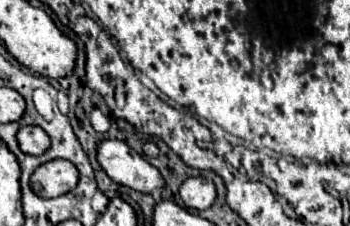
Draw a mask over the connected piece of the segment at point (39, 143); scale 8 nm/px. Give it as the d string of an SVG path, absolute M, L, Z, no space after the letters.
M34 125L20 127L16 133L16 139L18 139L20 151L26 155L42 155L46 151L46 147L50 147L50 139L44 133L44 129L34 127Z

